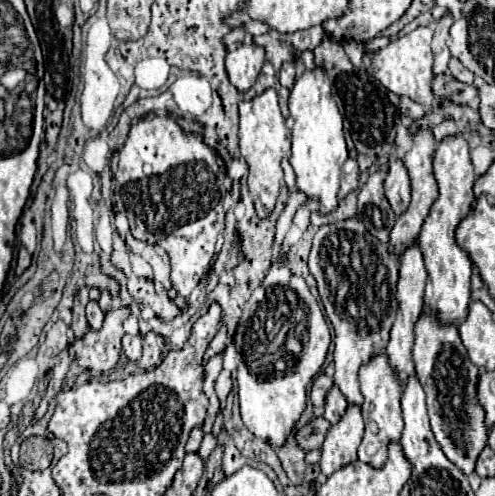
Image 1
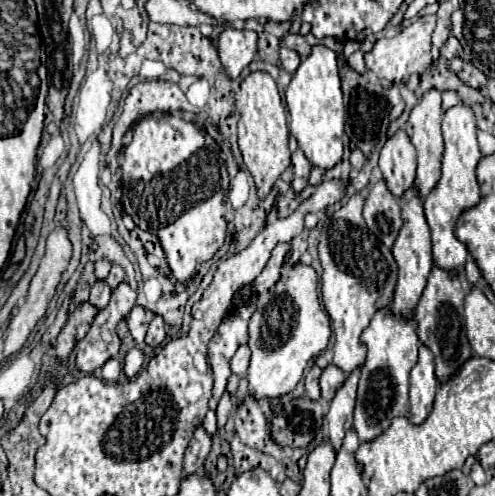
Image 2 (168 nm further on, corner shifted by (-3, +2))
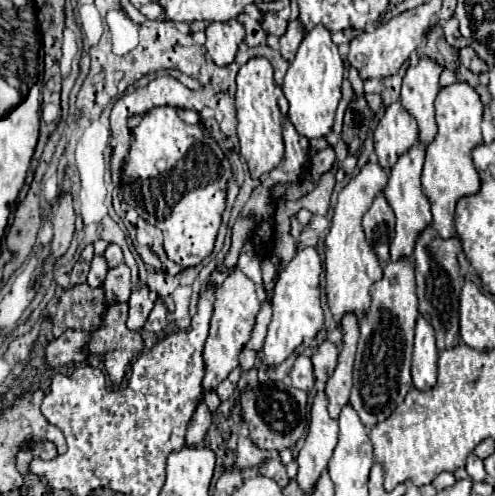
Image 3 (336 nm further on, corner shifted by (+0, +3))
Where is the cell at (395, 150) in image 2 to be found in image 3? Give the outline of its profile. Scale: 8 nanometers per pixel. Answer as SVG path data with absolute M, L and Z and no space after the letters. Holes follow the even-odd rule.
M393 102L391 106L387 106L383 118L375 128L375 152L381 166L391 170L397 158L407 152L409 146L417 142L417 138L417 122L401 106L401 102Z

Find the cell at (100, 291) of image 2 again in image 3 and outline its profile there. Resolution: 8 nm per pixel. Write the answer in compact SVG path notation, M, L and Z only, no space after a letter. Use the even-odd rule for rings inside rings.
M95 254L93 262L91 262L91 270L89 270L87 284L89 284L91 288L97 288L97 286L101 286L101 284L103 284L103 280L105 280L105 274L107 274L107 270L109 270L109 266L107 266L105 258L103 258L103 256L99 256L99 254Z

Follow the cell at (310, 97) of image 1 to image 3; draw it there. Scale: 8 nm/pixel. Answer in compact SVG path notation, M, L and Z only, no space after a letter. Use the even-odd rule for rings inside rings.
M315 26L309 30L297 50L295 60L289 64L289 70L283 80L283 94L289 100L289 118L299 134L307 138L327 136L333 126L335 110L341 100L343 84L343 60L339 56L337 44L331 40L331 32L325 26Z

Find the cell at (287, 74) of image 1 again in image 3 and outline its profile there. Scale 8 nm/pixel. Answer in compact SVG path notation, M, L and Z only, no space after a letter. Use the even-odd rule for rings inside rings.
M289 20L287 22L287 30L285 34L279 38L279 46L281 46L281 56L291 62L297 54L297 48L301 44L301 38L305 36L305 30L301 26L299 20Z

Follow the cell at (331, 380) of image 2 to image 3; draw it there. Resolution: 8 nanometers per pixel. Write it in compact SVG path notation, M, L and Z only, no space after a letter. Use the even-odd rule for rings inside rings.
M325 340L325 342L319 344L319 348L315 350L315 354L311 356L315 378L319 382L327 382L327 378L333 374L335 366L337 366L337 356L339 356L337 344L333 344L329 340Z

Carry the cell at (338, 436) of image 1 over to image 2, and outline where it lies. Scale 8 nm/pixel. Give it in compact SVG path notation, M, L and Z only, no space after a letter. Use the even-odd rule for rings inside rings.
M356 369L344 381L344 385L336 391L336 397L330 403L330 411L326 413L326 421L328 421L328 429L330 429L330 437L328 439L330 439L332 447L334 447L334 451L340 449L346 431L352 429L358 379L360 379L360 369Z

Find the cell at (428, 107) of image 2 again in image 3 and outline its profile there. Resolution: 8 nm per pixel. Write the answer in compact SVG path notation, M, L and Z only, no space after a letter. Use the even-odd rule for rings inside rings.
M421 56L417 64L411 64L407 68L407 74L403 76L401 86L401 102L409 110L409 114L419 124L419 140L429 144L437 134L437 122L435 122L435 96L441 90L439 86L439 74L443 66L429 58Z

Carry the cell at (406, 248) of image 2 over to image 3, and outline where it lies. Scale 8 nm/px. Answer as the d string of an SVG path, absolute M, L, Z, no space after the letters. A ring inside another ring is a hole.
M415 142L405 154L401 154L401 158L397 158L395 166L391 168L389 174L389 182L383 190L383 196L387 198L389 206L395 212L397 224L395 224L395 232L397 236L391 242L391 258L399 260L401 256L409 256L413 254L413 246L417 240L417 234L421 230L425 230L425 226L431 220L431 210L429 210L429 198L425 198L425 192L421 190L421 170L423 170L423 156L425 156L425 144L423 142Z

